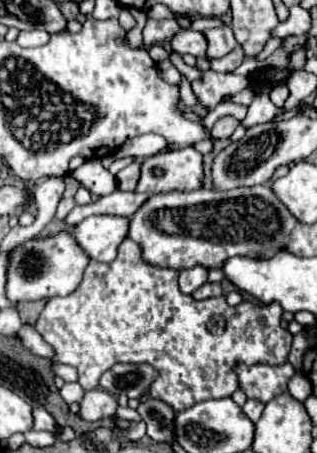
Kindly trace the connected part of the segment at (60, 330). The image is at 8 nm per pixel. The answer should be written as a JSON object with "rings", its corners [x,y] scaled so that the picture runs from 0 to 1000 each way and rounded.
{"rings":[[[394,525],[356,578],[281,578],[262,623],[230,649],[148,662],[136,689],[123,693],[123,715],[110,715],[110,728],[174,773],[180,799],[243,812],[249,848],[268,861],[306,857],[319,826],[375,799],[464,799],[489,808],[502,817],[502,834],[476,852],[476,865],[445,879],[445,887],[464,879],[502,879],[539,892],[558,909],[590,905],[634,883],[729,874],[754,852],[741,808],[760,799],[849,808],[893,808],[905,799],[924,737],[886,724],[880,671],[823,675],[798,667],[760,667],[754,675],[722,675],[710,667],[710,653],[615,662],[609,653],[565,645],[558,609],[565,596],[502,592],[457,578],[445,570],[438,539],[413,525]]]}

